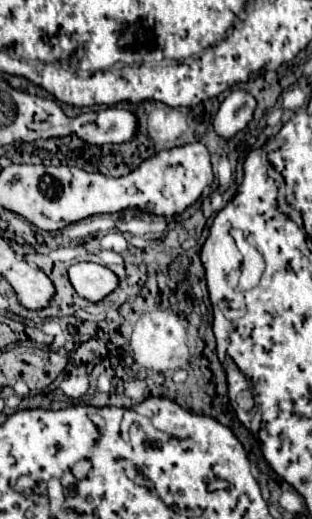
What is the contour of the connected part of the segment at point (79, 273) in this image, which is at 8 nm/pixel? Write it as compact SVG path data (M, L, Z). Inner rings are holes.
M76 263L68 269L70 283L76 293L86 301L102 301L118 287L118 277L104 265L98 263Z

